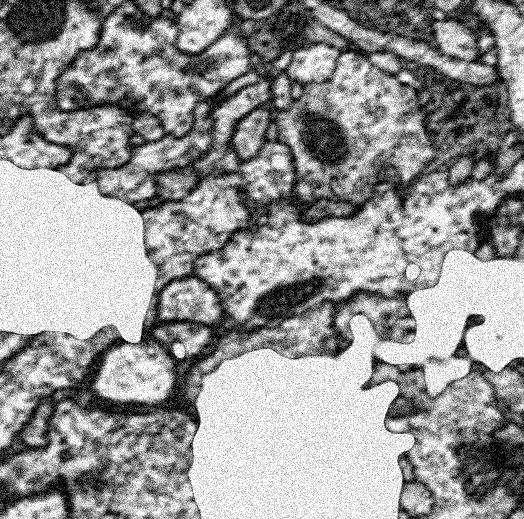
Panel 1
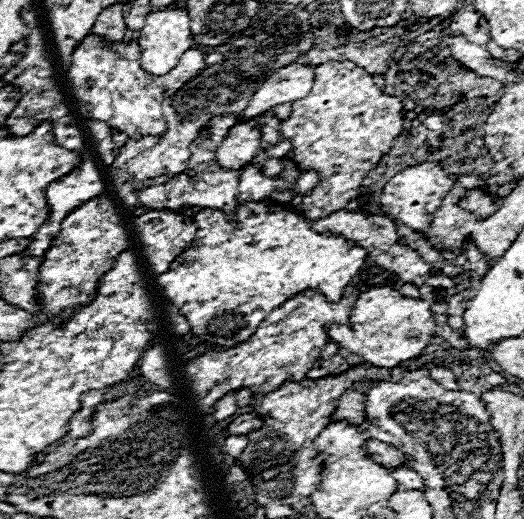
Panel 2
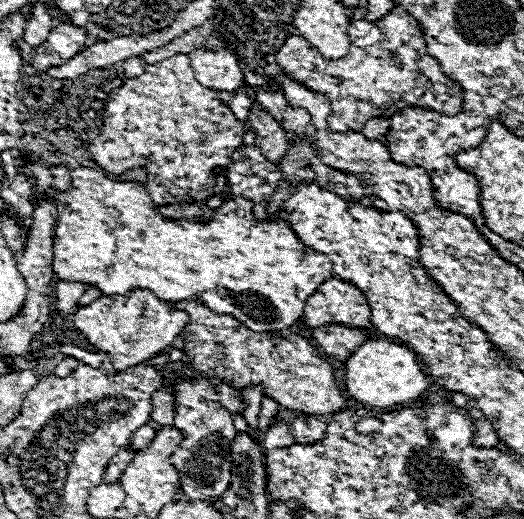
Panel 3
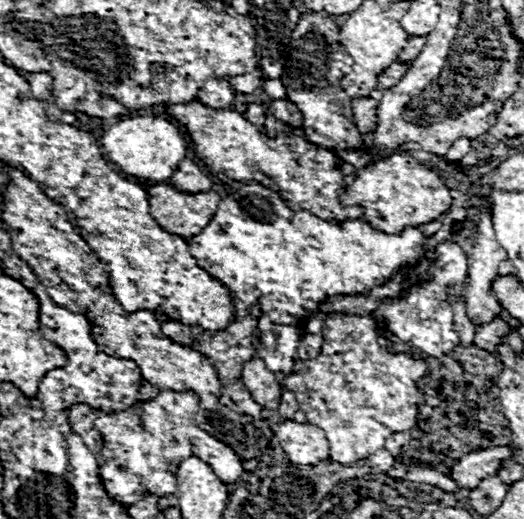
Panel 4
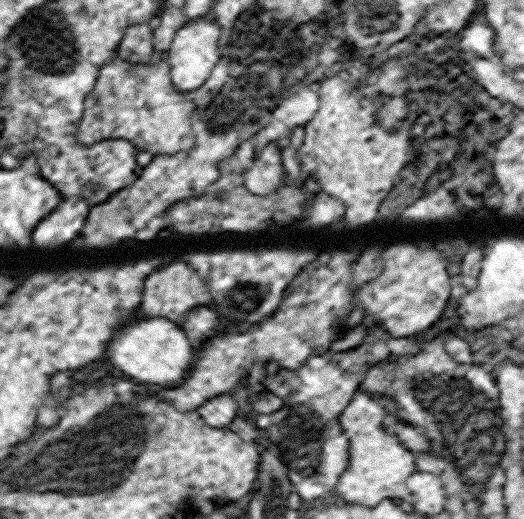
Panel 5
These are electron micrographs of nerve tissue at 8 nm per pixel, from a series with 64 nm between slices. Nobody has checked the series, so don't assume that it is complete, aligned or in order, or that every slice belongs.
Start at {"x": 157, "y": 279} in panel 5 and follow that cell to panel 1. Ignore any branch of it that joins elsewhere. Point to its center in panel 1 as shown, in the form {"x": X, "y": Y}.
{"x": 191, "y": 300}

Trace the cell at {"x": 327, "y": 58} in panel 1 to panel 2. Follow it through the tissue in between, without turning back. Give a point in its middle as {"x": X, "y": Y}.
{"x": 290, "y": 84}

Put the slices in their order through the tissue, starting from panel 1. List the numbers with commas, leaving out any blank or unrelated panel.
1, 3, 4, 2, 5

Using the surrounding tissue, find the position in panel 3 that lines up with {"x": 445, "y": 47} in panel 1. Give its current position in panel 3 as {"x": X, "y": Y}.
{"x": 78, "y": 47}

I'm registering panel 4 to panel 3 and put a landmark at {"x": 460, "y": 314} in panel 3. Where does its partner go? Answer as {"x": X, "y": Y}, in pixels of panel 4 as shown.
{"x": 64, "y": 206}

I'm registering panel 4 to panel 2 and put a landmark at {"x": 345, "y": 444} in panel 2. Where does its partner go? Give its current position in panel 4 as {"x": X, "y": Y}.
{"x": 367, "y": 81}

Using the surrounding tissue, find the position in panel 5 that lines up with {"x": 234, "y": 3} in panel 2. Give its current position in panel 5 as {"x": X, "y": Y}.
{"x": 255, "y": 13}

